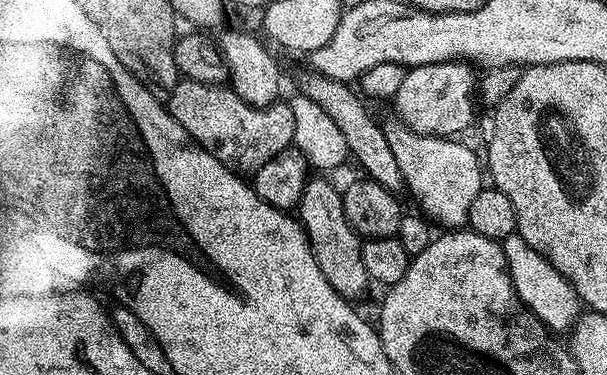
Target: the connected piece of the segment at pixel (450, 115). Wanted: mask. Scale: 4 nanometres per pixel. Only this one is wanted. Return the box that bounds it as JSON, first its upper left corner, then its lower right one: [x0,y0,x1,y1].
[394,61,478,138]

